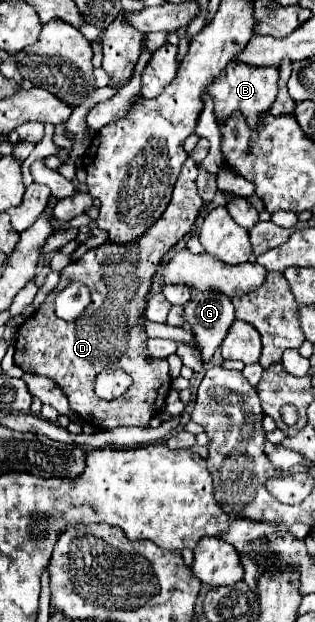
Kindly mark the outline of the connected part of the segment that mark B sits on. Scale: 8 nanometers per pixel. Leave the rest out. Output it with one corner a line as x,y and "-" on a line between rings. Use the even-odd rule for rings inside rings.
233,59
223,69
223,75
219,75
219,79
215,79
215,83
211,83
209,93
215,103
217,119
225,119
233,111
241,111
243,117
247,119
247,123
251,127
257,127
259,117
263,117
263,113
273,105
273,101
277,97
277,69
275,67
247,67
245,63
235,63
235,59

